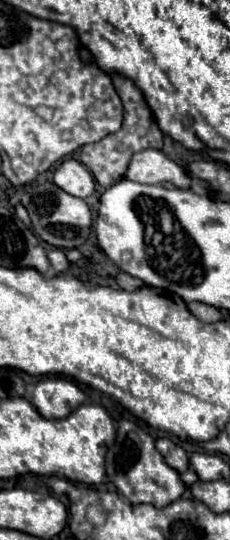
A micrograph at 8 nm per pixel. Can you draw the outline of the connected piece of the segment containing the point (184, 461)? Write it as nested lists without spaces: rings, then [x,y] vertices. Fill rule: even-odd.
[[[167,437],[157,439],[157,449],[165,457],[165,463],[171,465],[173,469],[177,469],[179,473],[185,473],[189,469],[189,457],[187,457],[187,453],[179,445],[175,445],[173,441],[169,441]]]

